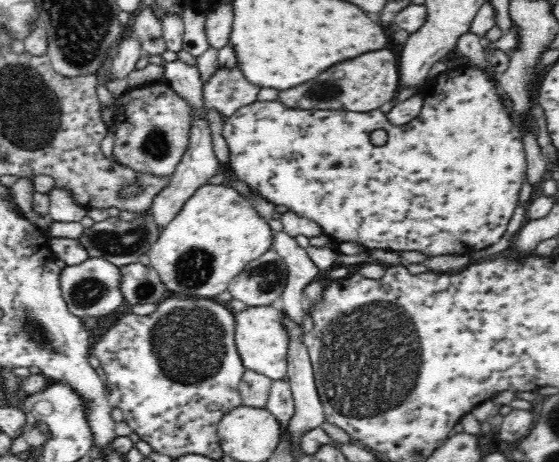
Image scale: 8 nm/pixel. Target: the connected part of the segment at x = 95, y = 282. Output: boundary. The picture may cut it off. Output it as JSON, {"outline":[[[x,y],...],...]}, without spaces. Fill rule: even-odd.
{"outline":[[[87,258],[85,262],[66,266],[60,274],[60,287],[68,309],[75,316],[107,316],[123,306],[124,296],[120,291],[121,271],[119,266],[104,258]]]}

